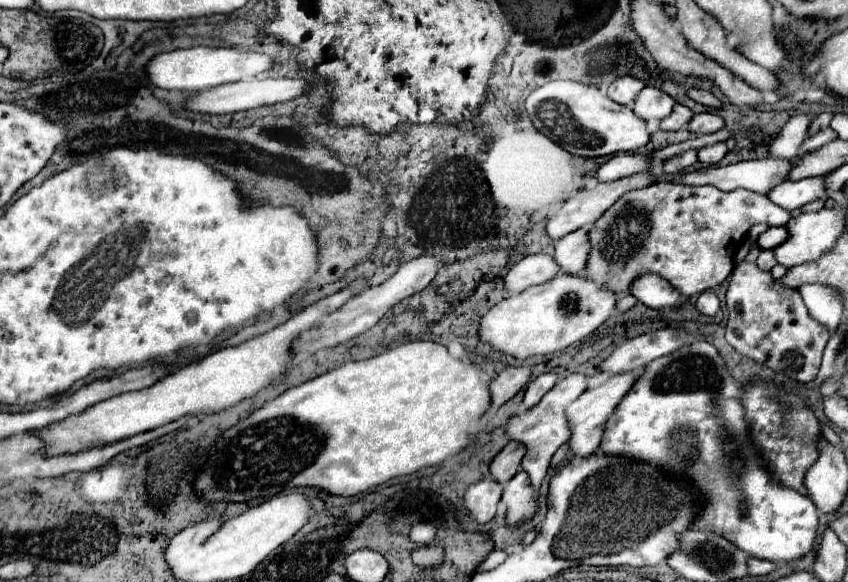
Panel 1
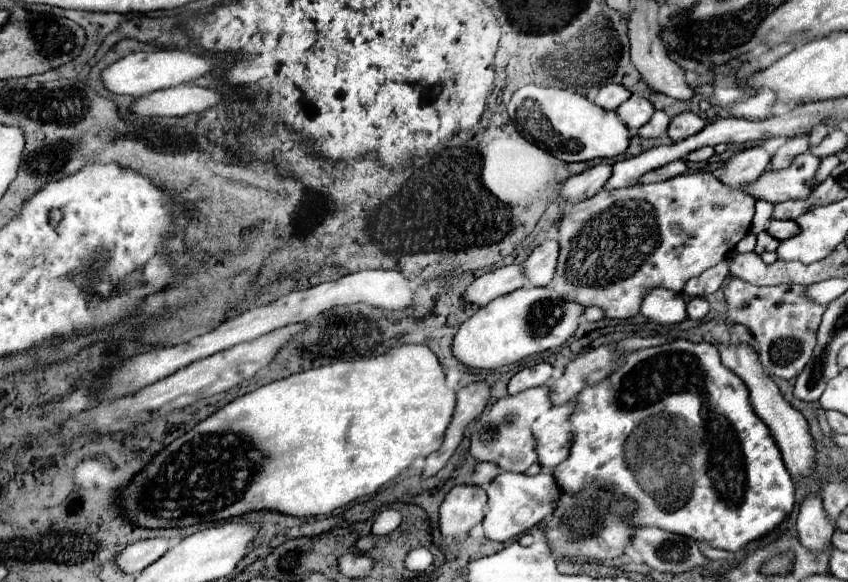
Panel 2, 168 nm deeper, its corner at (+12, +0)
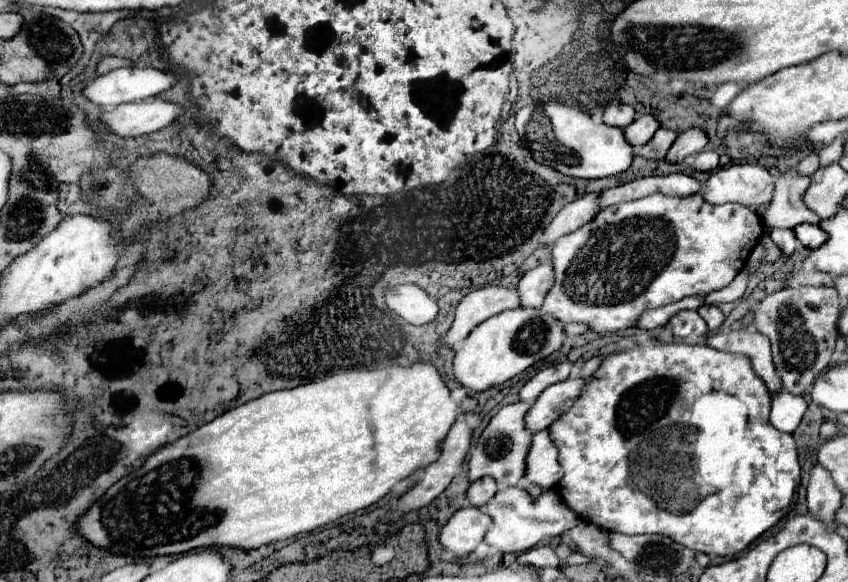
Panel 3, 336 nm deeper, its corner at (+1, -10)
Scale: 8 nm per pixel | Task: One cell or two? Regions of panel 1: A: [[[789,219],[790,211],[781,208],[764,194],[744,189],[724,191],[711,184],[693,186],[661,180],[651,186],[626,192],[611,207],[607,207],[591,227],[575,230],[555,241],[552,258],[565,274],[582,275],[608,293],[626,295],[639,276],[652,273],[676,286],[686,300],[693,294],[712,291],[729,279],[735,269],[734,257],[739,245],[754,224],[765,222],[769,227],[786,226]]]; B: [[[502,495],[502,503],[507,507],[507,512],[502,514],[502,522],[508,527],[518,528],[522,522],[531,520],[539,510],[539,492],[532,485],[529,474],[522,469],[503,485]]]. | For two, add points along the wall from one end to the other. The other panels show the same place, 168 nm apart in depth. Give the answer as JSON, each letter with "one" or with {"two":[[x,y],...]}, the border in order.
{"A":{"two":[[588,229],[586,233],[589,249],[583,265],[582,275]]},"B":"one"}

